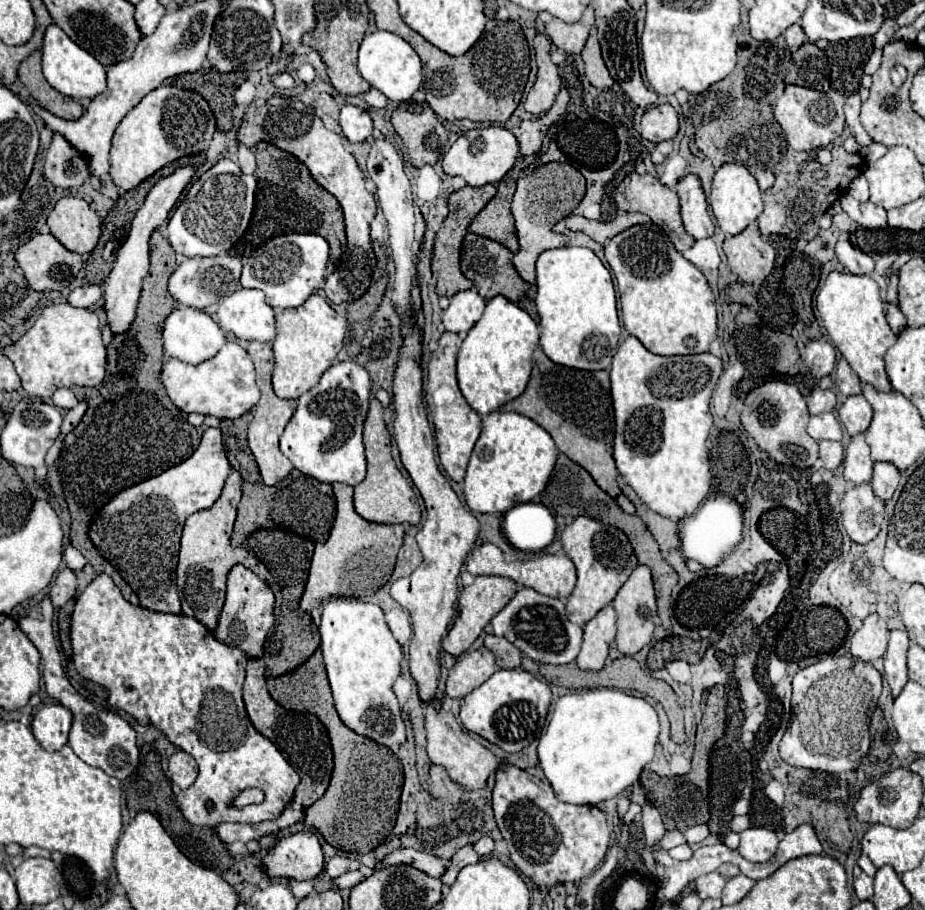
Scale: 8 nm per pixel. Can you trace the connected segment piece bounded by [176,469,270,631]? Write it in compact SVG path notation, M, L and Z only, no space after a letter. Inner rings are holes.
M232 469L220 499L210 509L190 515L182 531L178 569L176 569L176 585L182 599L182 613L198 619L210 631L218 627L218 619L220 619L220 611L224 607L224 595L226 595L226 575L236 563L242 563L244 567L252 569L264 581L270 579L268 569L250 551L232 549L230 545L230 533L236 519L236 505L240 503L240 495L242 495L242 475Z

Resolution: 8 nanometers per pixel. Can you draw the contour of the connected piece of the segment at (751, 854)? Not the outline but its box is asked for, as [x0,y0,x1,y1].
[738,829,778,863]

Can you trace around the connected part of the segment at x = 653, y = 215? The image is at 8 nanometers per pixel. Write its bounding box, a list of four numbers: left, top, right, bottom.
[614,173,694,251]

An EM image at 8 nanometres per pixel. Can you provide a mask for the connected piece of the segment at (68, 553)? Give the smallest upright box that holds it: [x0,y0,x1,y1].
[64,545,86,571]

